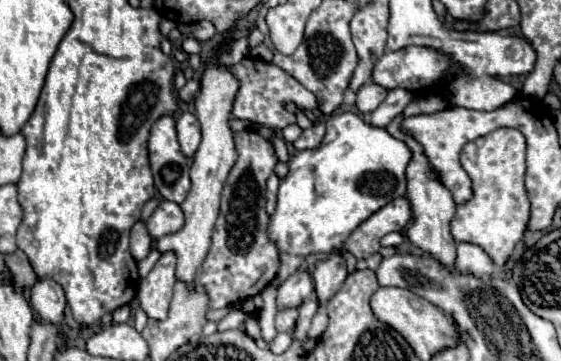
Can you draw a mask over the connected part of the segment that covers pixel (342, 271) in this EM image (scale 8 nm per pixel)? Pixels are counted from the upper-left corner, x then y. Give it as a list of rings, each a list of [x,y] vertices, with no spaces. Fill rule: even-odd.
[[[332,255],[330,259],[316,265],[312,277],[314,277],[314,289],[316,289],[318,305],[328,305],[328,301],[342,287],[346,275],[348,275],[346,263],[340,255]]]

